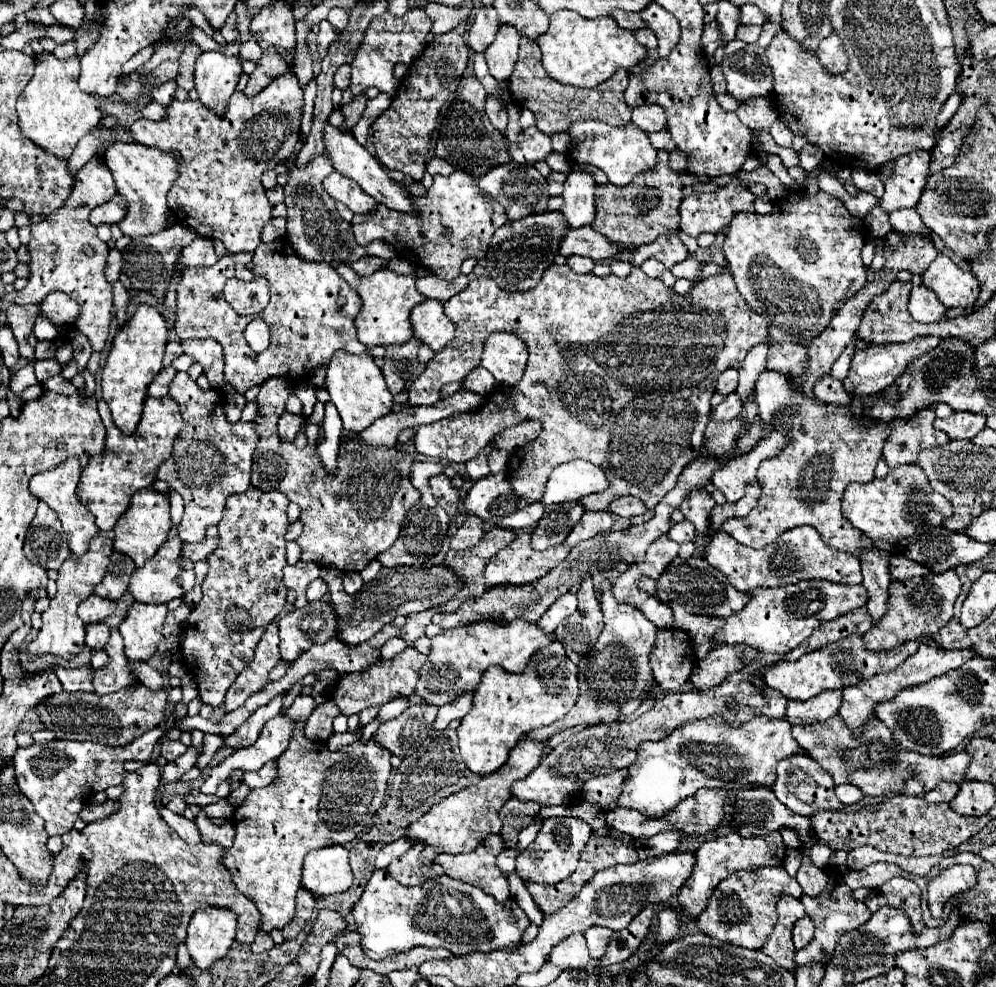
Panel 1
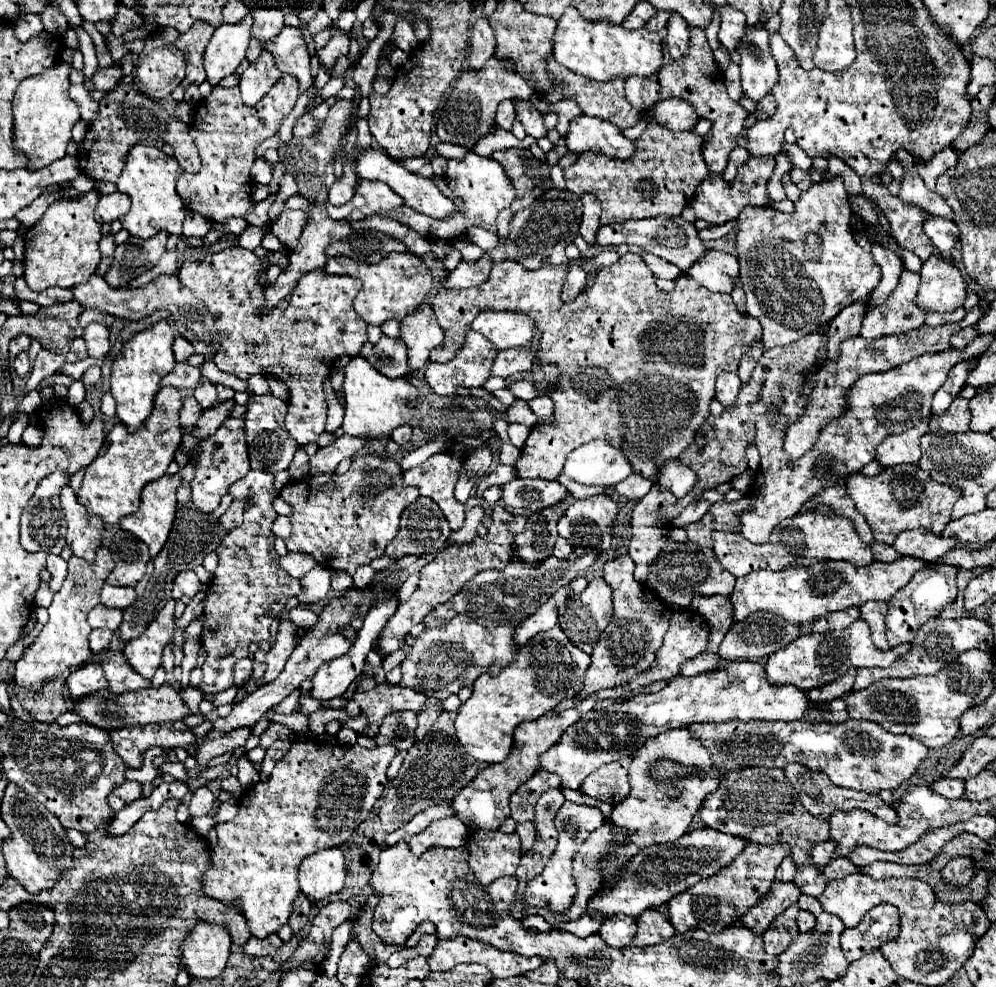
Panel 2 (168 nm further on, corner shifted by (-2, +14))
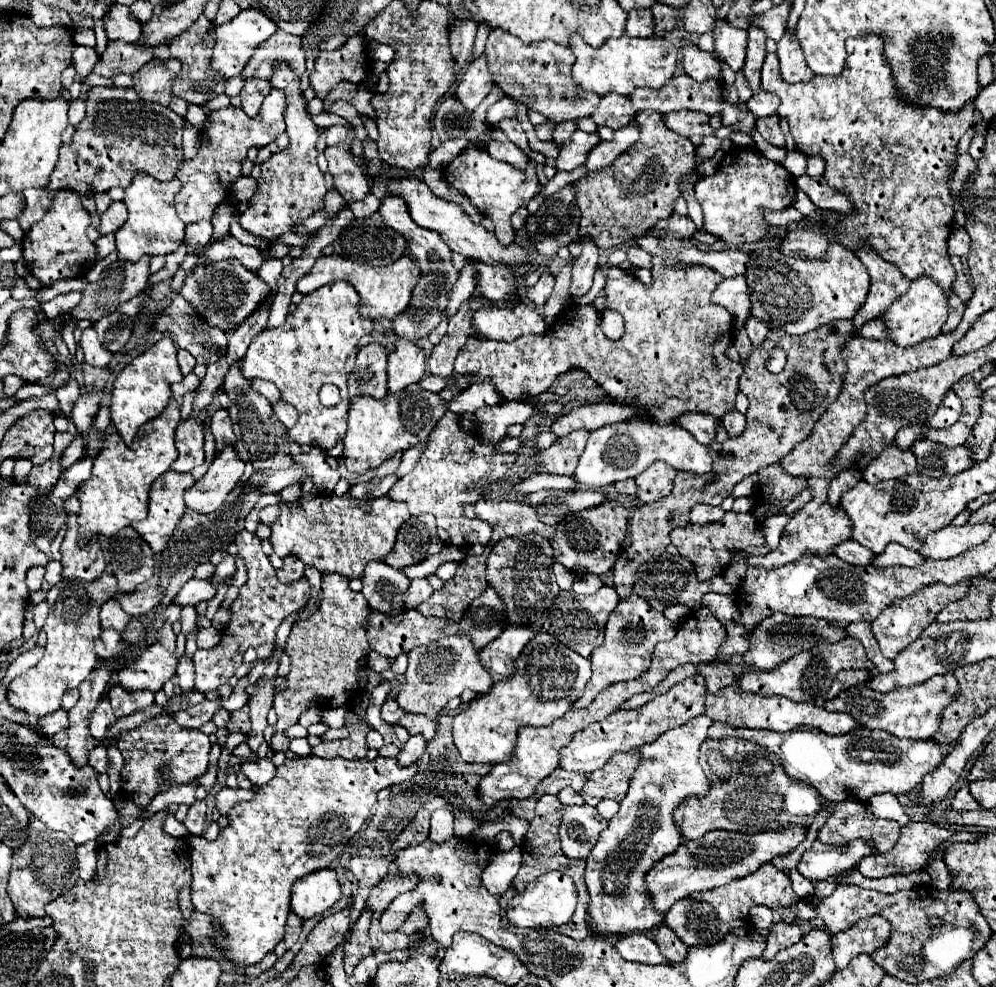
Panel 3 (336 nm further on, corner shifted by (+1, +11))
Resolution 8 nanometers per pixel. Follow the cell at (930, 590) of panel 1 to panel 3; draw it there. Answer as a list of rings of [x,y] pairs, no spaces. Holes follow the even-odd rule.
[[[963,580],[963,582],[957,582],[953,586],[947,586],[947,584],[925,586],[915,596],[909,596],[905,600],[897,600],[889,608],[885,608],[885,612],[881,612],[881,616],[871,624],[871,630],[879,642],[881,654],[885,658],[893,660],[903,648],[907,648],[913,640],[917,640],[921,636],[921,630],[925,630],[947,604],[961,600],[965,596],[965,592],[969,590],[969,586],[971,586],[971,580]]]

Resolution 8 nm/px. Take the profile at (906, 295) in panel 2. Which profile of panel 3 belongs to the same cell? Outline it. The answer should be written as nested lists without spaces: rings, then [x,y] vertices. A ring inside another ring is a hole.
[[[869,320],[867,324],[863,324],[863,326],[859,328],[857,334],[865,336],[865,338],[881,338],[881,340],[887,340],[887,330],[885,330],[885,326],[881,324],[881,320]]]

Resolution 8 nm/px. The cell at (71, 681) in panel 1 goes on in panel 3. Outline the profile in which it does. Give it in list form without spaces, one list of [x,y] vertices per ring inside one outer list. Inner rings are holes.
[[[101,698],[91,716],[91,728],[89,728],[91,736],[95,738],[95,746],[101,746],[107,740],[107,732],[115,722],[117,718],[109,706],[109,698]]]

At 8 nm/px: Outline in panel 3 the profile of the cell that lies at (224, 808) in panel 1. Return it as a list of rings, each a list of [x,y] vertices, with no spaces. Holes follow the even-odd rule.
[[[197,800],[195,804],[191,804],[183,824],[189,830],[189,834],[201,836],[205,832],[205,828],[207,828],[207,802],[205,800]]]

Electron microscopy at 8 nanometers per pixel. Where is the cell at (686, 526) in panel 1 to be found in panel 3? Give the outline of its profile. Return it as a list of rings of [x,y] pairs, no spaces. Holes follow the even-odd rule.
[[[697,504],[691,510],[691,522],[693,524],[707,524],[707,522],[717,522],[723,518],[723,510],[719,506],[707,506],[707,504]]]

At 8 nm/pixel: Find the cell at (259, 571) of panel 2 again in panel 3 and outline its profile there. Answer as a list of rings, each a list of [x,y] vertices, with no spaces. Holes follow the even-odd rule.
[[[243,530],[237,534],[237,548],[239,548],[239,556],[245,560],[247,572],[249,572],[249,580],[247,584],[241,588],[237,600],[231,604],[233,610],[233,618],[229,622],[229,626],[221,632],[221,642],[219,646],[211,648],[211,650],[197,650],[193,660],[195,660],[195,686],[201,692],[209,692],[209,690],[217,690],[221,684],[227,684],[233,676],[235,670],[243,664],[243,654],[247,652],[247,648],[255,648],[259,654],[259,662],[267,660],[273,652],[275,646],[275,632],[279,628],[279,624],[289,616],[299,612],[311,596],[311,588],[307,578],[297,580],[295,584],[281,584],[275,576],[273,566],[269,564],[269,558],[263,554],[261,550],[261,540]]]

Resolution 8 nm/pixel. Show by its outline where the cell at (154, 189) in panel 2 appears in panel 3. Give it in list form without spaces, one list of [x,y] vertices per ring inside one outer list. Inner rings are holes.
[[[137,174],[131,186],[125,188],[125,206],[129,210],[127,222],[121,226],[117,236],[117,254],[119,260],[137,262],[141,256],[167,256],[171,252],[177,252],[177,248],[183,244],[185,236],[185,224],[175,212],[175,194],[179,192],[181,182],[159,182],[147,174]]]

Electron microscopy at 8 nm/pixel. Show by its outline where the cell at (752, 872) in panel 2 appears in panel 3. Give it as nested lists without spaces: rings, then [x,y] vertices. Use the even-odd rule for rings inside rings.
[[[765,864],[757,872],[749,874],[745,880],[735,880],[727,886],[713,888],[709,892],[697,892],[689,900],[679,900],[665,914],[665,924],[689,946],[705,946],[717,944],[725,938],[725,934],[741,924],[749,924],[749,910],[753,906],[767,906],[771,910],[783,910],[797,900],[791,890],[789,878],[775,870],[771,864]]]

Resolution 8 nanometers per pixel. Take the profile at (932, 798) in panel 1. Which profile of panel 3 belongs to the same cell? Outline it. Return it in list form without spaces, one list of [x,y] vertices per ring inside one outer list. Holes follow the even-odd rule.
[[[963,786],[963,788],[955,794],[955,798],[953,798],[953,802],[951,802],[951,808],[953,808],[953,810],[977,810],[979,804],[977,804],[977,800],[971,796],[969,788]]]

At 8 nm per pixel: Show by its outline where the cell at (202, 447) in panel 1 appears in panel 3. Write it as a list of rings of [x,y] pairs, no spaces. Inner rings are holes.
[[[225,446],[225,450],[211,462],[207,474],[185,492],[187,508],[197,514],[215,512],[241,480],[243,468],[245,462],[237,456],[237,450]]]

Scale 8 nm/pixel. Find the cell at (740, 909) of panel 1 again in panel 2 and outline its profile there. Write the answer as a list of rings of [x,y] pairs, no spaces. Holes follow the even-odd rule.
[[[774,881],[772,889],[760,897],[760,901],[740,917],[740,925],[746,929],[752,929],[756,935],[764,935],[768,925],[792,903],[796,903],[800,897],[800,889],[796,889],[796,883],[788,881]]]

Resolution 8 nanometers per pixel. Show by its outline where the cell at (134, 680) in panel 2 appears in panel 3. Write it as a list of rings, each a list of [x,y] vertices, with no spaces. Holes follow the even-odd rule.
[[[115,686],[109,694],[111,708],[117,718],[131,716],[139,710],[145,710],[149,704],[153,704],[153,694],[143,690],[143,692],[125,692],[121,686]]]

